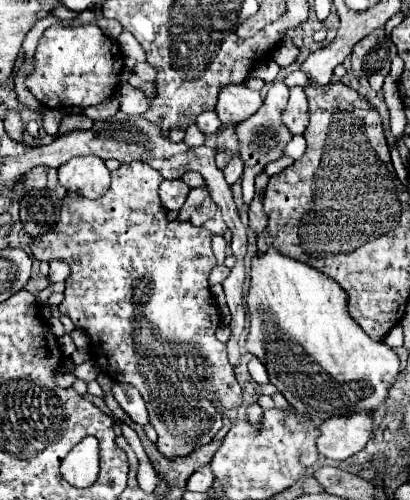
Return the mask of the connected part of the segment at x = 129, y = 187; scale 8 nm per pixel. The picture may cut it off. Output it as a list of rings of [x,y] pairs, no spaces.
[[[136,161],[136,163],[128,163],[128,165],[120,165],[116,171],[112,171],[112,185],[108,189],[108,193],[100,199],[86,199],[86,197],[78,197],[76,193],[66,193],[64,203],[62,203],[62,217],[56,223],[56,227],[48,233],[44,233],[42,237],[36,237],[30,241],[30,249],[32,255],[38,261],[54,261],[54,259],[62,259],[64,263],[70,265],[70,277],[66,279],[66,291],[64,291],[64,301],[58,305],[62,315],[68,315],[72,319],[72,323],[76,325],[76,329],[82,329],[88,333],[90,337],[90,353],[92,357],[98,361],[98,365],[114,379],[120,383],[130,383],[134,385],[140,395],[146,401],[146,409],[148,409],[148,417],[152,427],[158,433],[158,441],[156,447],[162,455],[166,455],[168,459],[176,459],[176,457],[186,457],[188,453],[192,453],[194,449],[210,443],[214,439],[214,435],[222,429],[222,415],[228,409],[236,409],[242,405],[242,387],[234,377],[232,365],[228,363],[228,355],[226,355],[226,345],[220,343],[214,337],[214,331],[220,325],[220,311],[218,305],[210,293],[210,285],[208,285],[208,275],[210,271],[216,267],[216,257],[212,253],[210,247],[210,239],[212,233],[204,227],[196,227],[192,223],[184,223],[184,221],[170,221],[168,219],[168,209],[160,203],[158,197],[158,187],[164,179],[160,177],[160,173],[156,169],[152,169],[148,163]]]

